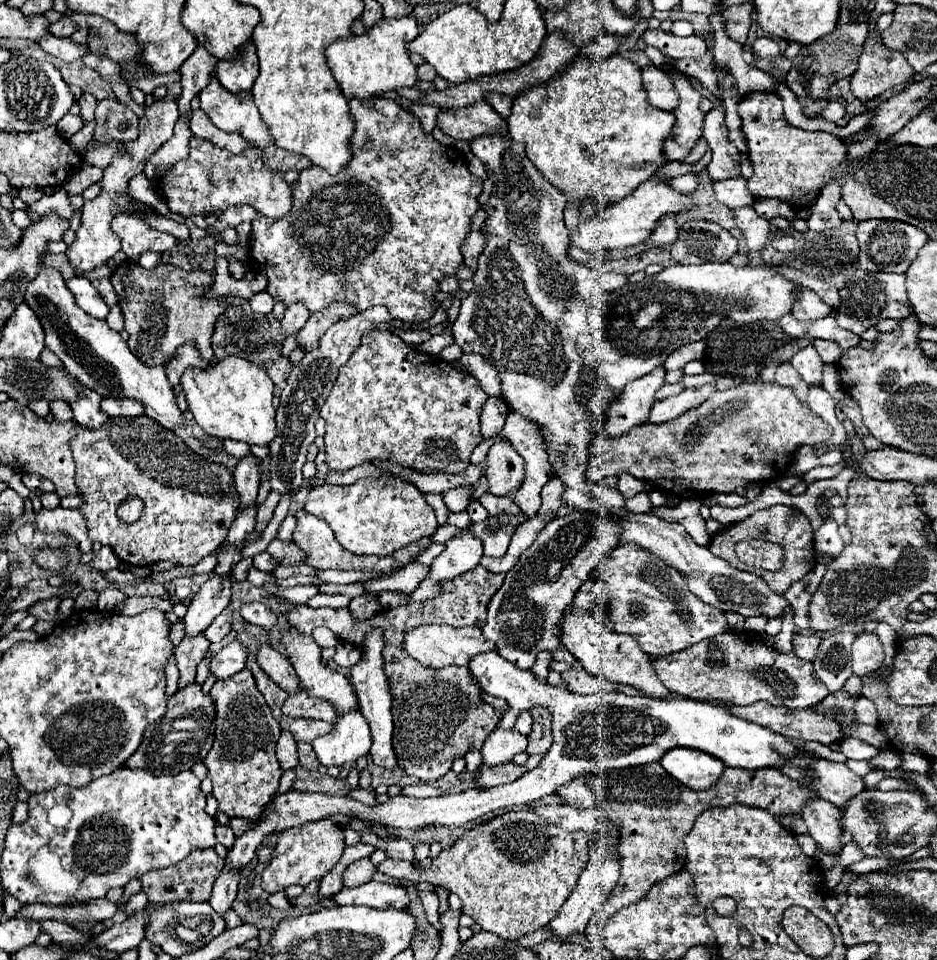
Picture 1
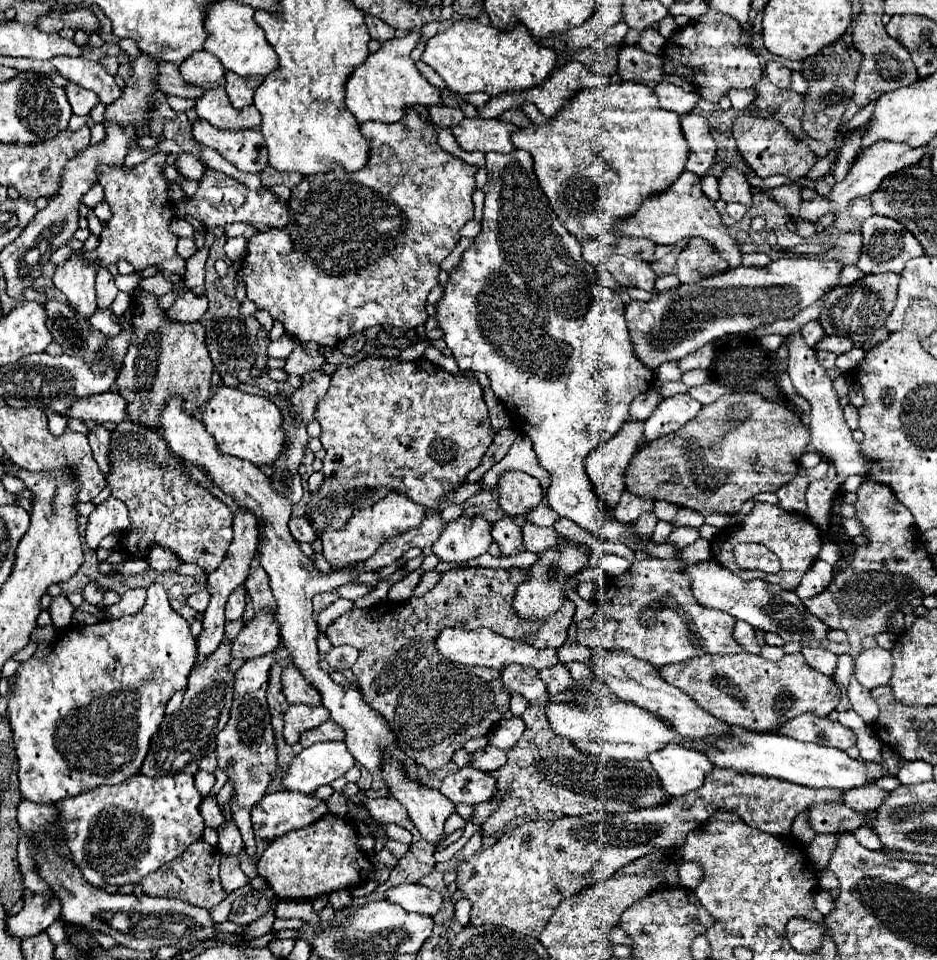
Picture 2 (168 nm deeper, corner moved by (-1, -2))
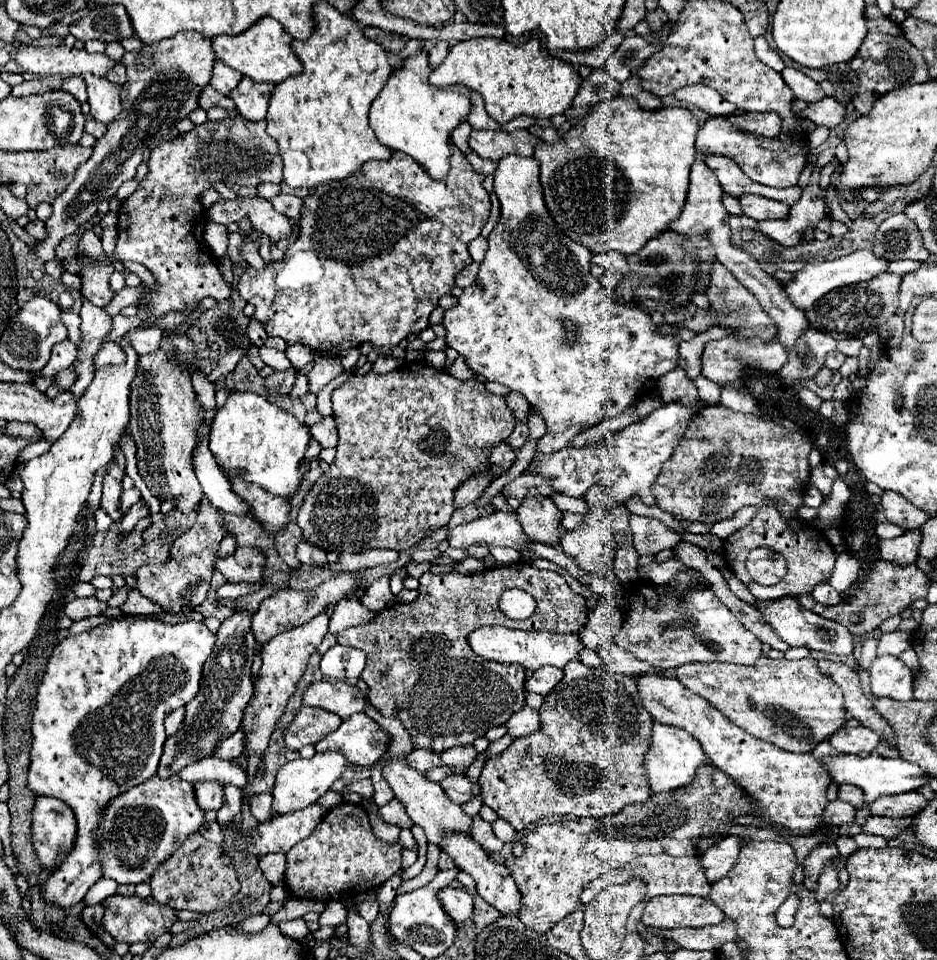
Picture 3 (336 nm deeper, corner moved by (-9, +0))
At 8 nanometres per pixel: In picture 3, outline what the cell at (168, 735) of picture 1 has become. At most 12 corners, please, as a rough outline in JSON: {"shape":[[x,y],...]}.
{"shape":[[251,617],[217,631],[199,693],[167,737],[161,779],[239,729],[251,685]]}

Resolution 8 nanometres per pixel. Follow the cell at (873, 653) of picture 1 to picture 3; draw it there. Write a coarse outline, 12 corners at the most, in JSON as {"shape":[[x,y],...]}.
{"shape":[[893,655],[871,663],[875,697],[909,701],[911,669]]}

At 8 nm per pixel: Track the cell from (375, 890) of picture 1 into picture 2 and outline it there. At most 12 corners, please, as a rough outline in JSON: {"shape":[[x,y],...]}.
{"shape":[[399,885],[387,901],[407,911],[437,915],[443,895],[423,885]]}

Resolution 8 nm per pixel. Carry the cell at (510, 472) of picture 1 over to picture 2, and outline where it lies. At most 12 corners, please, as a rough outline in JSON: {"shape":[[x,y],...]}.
{"shape":[[521,471],[499,479],[499,505],[523,517],[543,499],[539,481]]}

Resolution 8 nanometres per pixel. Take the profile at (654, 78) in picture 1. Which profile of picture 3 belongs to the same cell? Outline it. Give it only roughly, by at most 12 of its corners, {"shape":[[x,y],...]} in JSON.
{"shape":[[707,85],[681,87],[675,99],[687,101],[711,117],[729,115],[729,105]]}

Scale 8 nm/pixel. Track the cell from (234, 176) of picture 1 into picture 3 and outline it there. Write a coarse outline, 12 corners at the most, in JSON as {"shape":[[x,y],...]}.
{"shape":[[255,197],[219,199],[207,211],[221,225],[249,219],[255,229],[279,241],[293,223]]}

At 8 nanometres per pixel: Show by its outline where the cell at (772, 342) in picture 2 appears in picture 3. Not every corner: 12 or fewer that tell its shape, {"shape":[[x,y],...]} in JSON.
{"shape":[[777,339],[709,341],[701,373],[735,381],[745,367],[779,371],[787,351]]}

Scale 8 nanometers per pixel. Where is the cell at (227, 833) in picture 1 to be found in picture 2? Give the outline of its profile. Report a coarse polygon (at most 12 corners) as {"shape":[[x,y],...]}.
{"shape":[[205,795],[199,811],[205,825],[219,831],[225,821],[215,795]]}

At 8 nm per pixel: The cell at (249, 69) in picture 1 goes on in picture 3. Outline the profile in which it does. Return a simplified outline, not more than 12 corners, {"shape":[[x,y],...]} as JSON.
{"shape":[[243,77],[229,97],[239,115],[265,119],[273,83]]}

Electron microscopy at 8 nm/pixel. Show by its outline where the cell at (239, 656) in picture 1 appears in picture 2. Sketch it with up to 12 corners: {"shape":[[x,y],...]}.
{"shape":[[255,613],[233,641],[233,657],[253,659],[279,645],[275,613]]}

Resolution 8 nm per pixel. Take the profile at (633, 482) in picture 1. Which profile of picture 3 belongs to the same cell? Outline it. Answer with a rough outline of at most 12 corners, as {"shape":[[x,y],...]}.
{"shape":[[629,515],[639,555],[671,549],[681,535],[653,517]]}

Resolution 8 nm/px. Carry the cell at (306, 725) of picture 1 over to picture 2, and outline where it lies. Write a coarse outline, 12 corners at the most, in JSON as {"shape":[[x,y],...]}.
{"shape":[[335,721],[305,731],[301,745],[343,741],[345,733]]}

